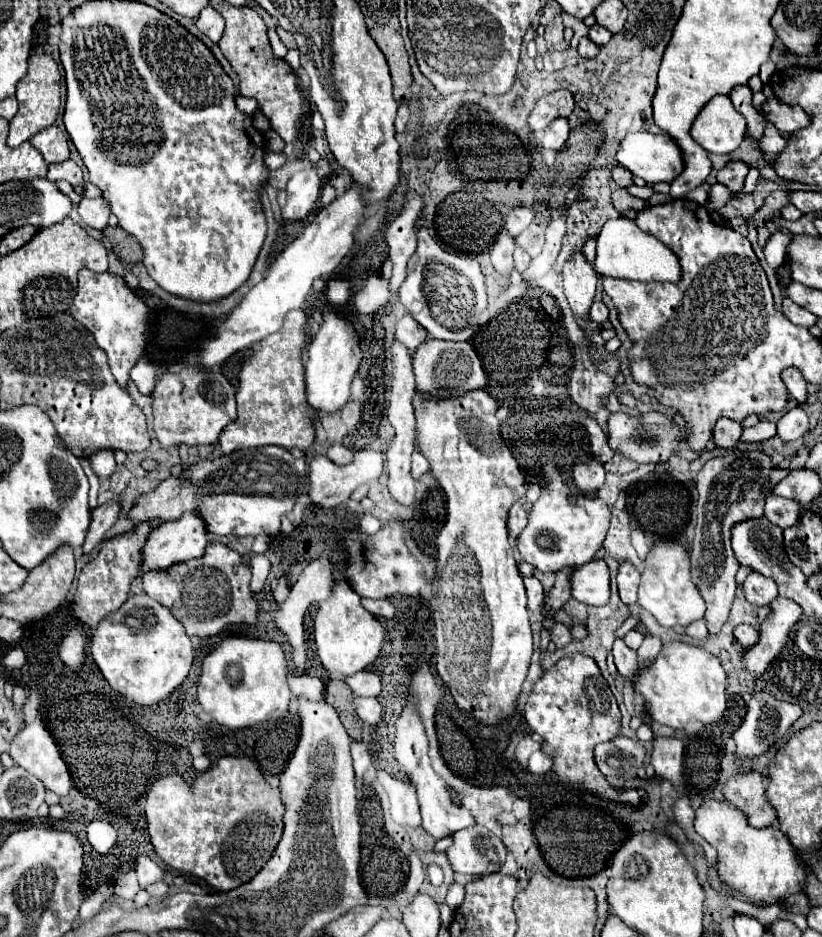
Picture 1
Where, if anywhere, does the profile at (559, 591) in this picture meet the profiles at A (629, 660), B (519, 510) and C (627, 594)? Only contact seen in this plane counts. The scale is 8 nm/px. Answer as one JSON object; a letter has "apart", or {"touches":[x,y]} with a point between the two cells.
{"A":"apart","B":"apart","C":"apart"}

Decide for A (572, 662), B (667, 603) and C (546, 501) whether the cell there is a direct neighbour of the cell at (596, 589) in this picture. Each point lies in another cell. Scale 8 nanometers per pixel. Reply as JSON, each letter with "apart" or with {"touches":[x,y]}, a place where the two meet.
{"A":"apart","B":"apart","C":{"touches":[584,564]}}

